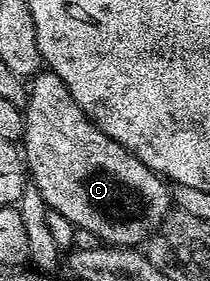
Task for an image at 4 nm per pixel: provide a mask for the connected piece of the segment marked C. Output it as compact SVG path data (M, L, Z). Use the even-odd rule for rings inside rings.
M43 68L29 79L24 107L26 137L24 139L24 166L32 185L44 196L49 209L68 216L75 230L92 232L99 243L107 246L141 247L150 235L166 221L172 210L170 186L132 152L105 134L95 122L72 100L68 84L48 68Z

